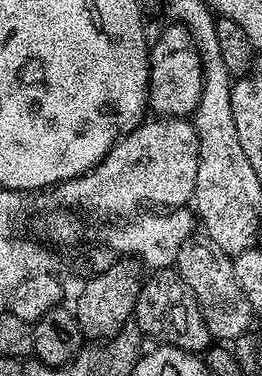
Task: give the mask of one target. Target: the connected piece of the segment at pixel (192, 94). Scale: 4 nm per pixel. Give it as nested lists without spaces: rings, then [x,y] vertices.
[[[185,26],[166,27],[150,47],[150,93],[148,107],[162,117],[190,117],[202,96],[202,57]]]

